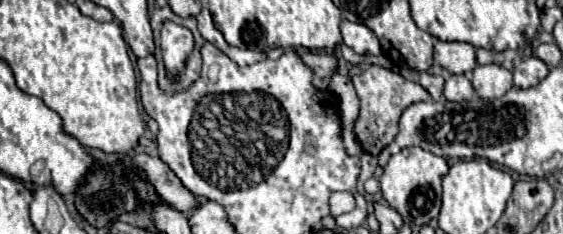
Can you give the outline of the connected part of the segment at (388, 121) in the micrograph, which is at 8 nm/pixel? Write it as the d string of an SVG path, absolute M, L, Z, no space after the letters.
M371 65L367 71L353 77L353 85L355 85L357 97L361 101L359 119L355 121L355 135L361 141L363 151L367 151L371 155L379 155L379 151L395 139L397 121L399 121L401 113L411 103L431 101L431 95L419 83L407 81L399 73L395 73L391 69L385 69L385 67L379 67L379 65Z

